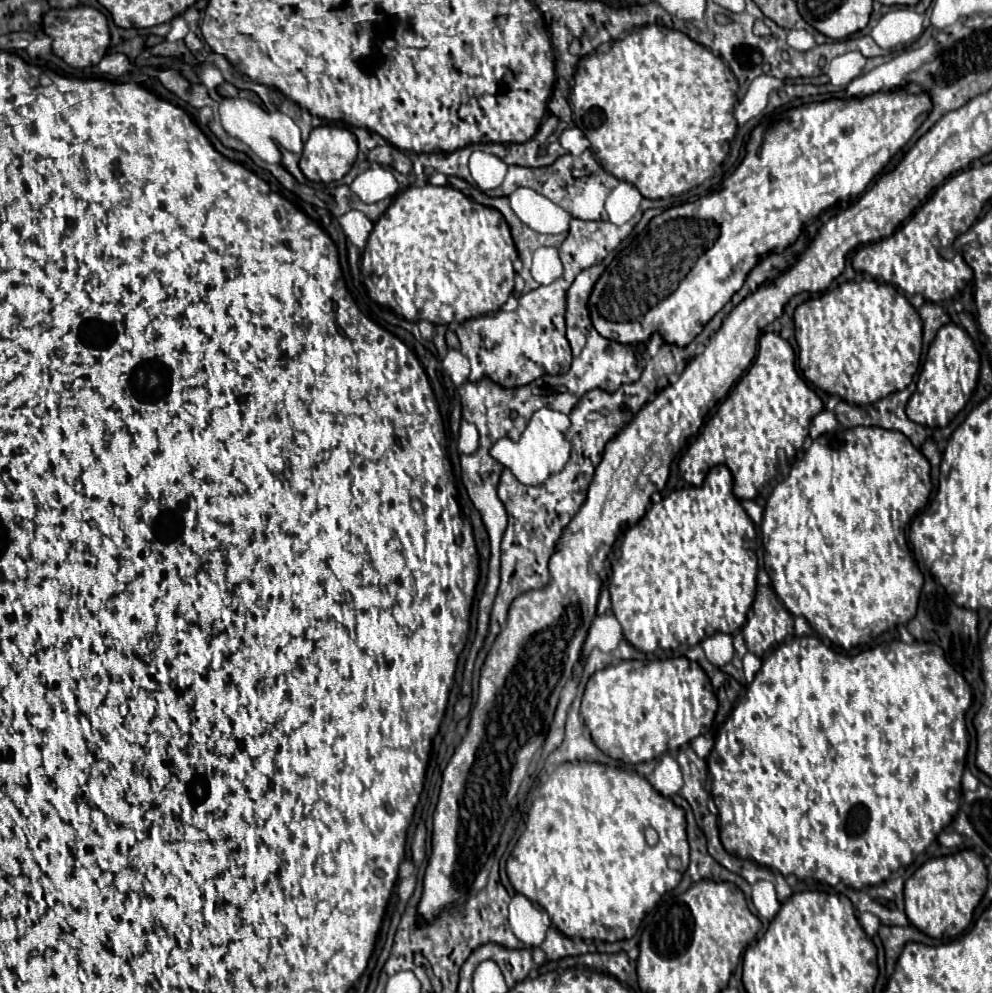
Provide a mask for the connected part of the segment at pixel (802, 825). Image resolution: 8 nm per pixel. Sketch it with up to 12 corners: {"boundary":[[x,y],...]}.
{"boundary":[[929,642],[763,660],[707,758],[731,856],[855,890],[959,810]]}

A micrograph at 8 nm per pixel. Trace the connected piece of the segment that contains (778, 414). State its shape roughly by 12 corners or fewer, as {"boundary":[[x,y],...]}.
{"boundary":[[763,334],[679,460],[689,484],[713,466],[755,500],[777,450],[803,448],[821,398],[779,334]]}

